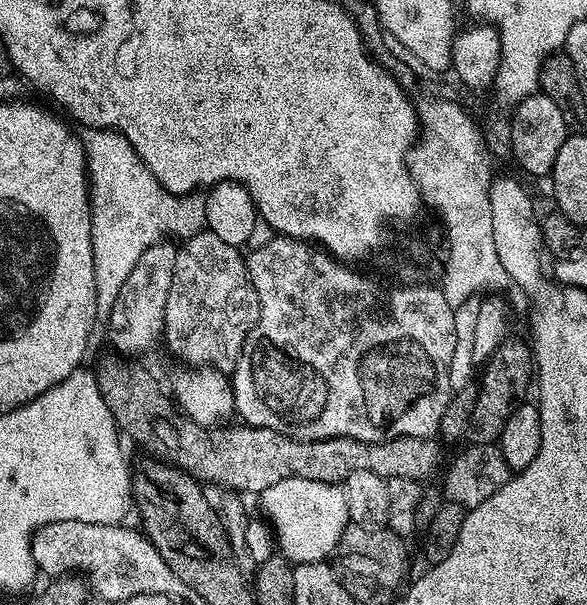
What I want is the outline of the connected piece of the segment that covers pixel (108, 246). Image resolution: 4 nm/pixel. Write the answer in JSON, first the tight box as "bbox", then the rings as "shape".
{"bbox":[84,129,206,321],"shape":[[[89,129],[84,132],[85,157],[89,169],[89,208],[91,209],[91,243],[93,245],[93,264],[95,265],[95,285],[97,286],[96,313],[98,320],[107,321],[111,309],[123,289],[127,277],[139,259],[151,245],[162,242],[174,231],[178,240],[184,241],[206,230],[205,198],[201,193],[173,195],[161,187],[161,182],[143,165],[139,153],[117,131]]]}

